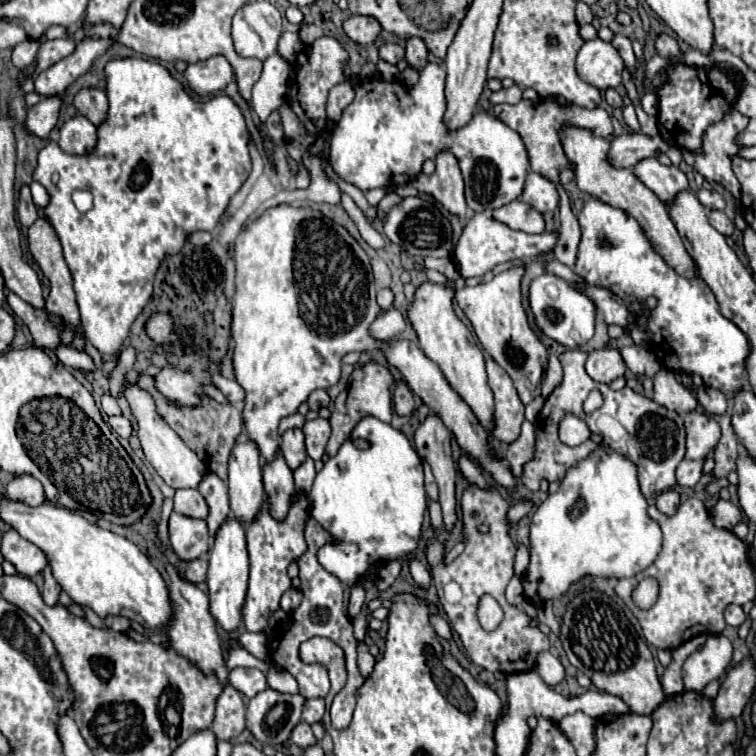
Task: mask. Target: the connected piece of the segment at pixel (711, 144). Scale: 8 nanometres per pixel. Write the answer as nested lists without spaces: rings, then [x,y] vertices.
[[[736,108],[730,110],[720,122],[716,122],[714,126],[710,126],[706,132],[704,132],[704,144],[702,144],[702,152],[688,152],[688,150],[682,150],[682,156],[684,156],[684,162],[688,166],[692,166],[694,170],[698,170],[708,182],[718,182],[722,184],[730,194],[732,198],[736,200],[736,212],[740,212],[740,184],[732,172],[732,162],[730,162],[730,156],[734,156],[738,150],[742,150],[742,146],[736,142],[738,134],[748,126],[750,118],[748,116],[742,116]]]

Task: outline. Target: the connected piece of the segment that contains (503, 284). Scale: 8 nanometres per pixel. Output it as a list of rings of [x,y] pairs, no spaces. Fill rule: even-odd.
[[[516,266],[500,272],[490,282],[464,286],[456,290],[456,302],[468,316],[482,348],[508,372],[508,376],[512,378],[518,390],[520,400],[528,404],[538,394],[538,388],[548,364],[548,352],[544,344],[536,338],[536,334],[530,330],[526,312],[522,308],[522,298],[520,298],[522,274],[524,274],[524,268]]]

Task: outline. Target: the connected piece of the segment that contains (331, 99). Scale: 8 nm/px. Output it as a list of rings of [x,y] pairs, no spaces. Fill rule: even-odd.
[[[342,82],[338,86],[334,86],[330,90],[330,96],[328,96],[328,106],[326,106],[326,112],[328,112],[328,120],[332,122],[338,122],[344,108],[354,100],[354,90],[350,86],[350,82]]]

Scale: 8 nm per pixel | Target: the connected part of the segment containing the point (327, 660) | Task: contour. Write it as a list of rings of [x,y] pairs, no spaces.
[[[314,636],[314,638],[300,644],[300,658],[306,664],[314,664],[314,662],[322,664],[328,670],[330,692],[326,696],[326,706],[330,708],[332,698],[336,696],[336,692],[340,692],[344,688],[346,676],[348,676],[342,650],[338,650],[338,644],[334,644],[330,638]]]

